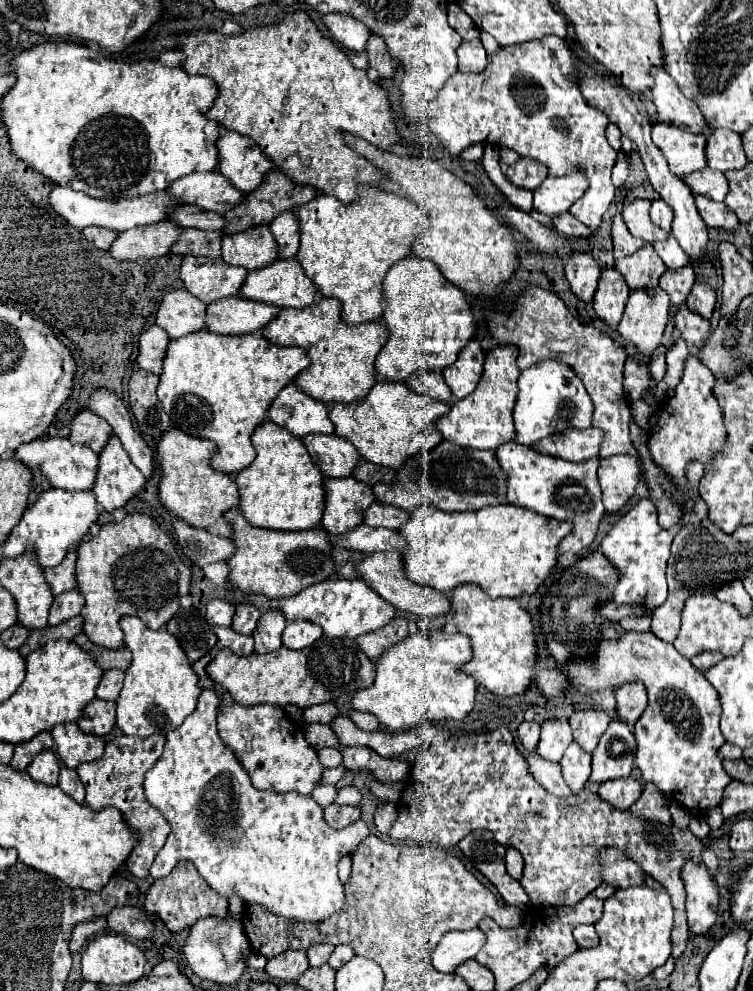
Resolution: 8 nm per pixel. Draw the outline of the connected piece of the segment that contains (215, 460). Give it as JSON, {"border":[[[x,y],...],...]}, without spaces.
{"border":[[[207,329],[189,333],[185,337],[169,341],[163,359],[163,373],[159,375],[157,397],[171,417],[173,427],[185,431],[187,435],[211,439],[217,445],[215,455],[211,457],[209,465],[221,473],[235,473],[245,469],[255,459],[255,449],[251,447],[251,433],[253,429],[265,421],[267,409],[275,395],[289,385],[297,373],[301,373],[309,365],[309,357],[301,347],[277,347],[269,343],[261,335],[217,335]]]}

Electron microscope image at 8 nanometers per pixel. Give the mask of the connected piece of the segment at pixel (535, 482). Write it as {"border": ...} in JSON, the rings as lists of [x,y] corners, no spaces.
{"border":[[[509,441],[495,451],[501,471],[507,475],[507,503],[541,513],[553,519],[569,519],[573,531],[559,543],[559,557],[577,555],[583,547],[595,541],[599,521],[605,513],[601,503],[601,489],[597,483],[599,459],[589,459],[581,463],[569,463],[567,459],[553,459],[553,455],[541,455],[533,447]]]}

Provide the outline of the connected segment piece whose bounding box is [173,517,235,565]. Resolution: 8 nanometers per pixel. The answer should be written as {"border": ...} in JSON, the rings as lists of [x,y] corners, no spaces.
{"border":[[[173,517],[173,529],[183,555],[195,565],[225,561],[235,551],[235,545],[231,543],[231,539],[223,539],[223,537],[211,535],[205,529],[191,527],[179,517]]]}

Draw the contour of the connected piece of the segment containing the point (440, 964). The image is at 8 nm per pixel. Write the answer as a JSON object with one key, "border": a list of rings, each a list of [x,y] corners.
{"border":[[[477,929],[443,933],[443,937],[433,949],[431,961],[437,971],[453,973],[463,961],[475,959],[483,943],[485,943],[485,935]]]}

